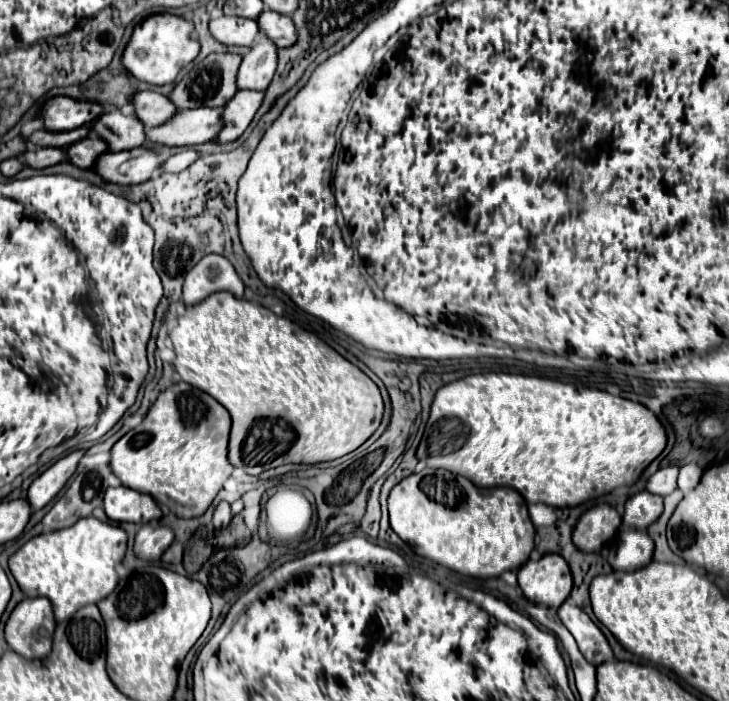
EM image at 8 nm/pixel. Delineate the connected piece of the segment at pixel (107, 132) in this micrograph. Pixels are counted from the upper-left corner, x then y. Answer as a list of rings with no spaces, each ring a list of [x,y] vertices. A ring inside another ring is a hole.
[[[120,109],[102,113],[102,117],[98,117],[90,125],[90,133],[104,139],[108,151],[134,149],[146,141],[144,125],[134,115],[132,117],[122,115]]]

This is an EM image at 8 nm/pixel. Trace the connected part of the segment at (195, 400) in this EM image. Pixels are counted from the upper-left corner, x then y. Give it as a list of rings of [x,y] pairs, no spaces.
[[[180,381],[162,391],[146,419],[112,447],[110,467],[124,487],[148,493],[182,519],[200,517],[234,471],[228,461],[230,413],[208,393]]]

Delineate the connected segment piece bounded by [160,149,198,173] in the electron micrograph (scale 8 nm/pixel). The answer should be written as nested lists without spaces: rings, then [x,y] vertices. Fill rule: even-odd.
[[[182,151],[182,153],[178,153],[178,155],[172,155],[172,157],[168,157],[162,165],[160,165],[160,171],[168,171],[168,173],[178,173],[178,171],[182,171],[182,169],[186,169],[186,165],[190,165],[192,161],[196,161],[196,157],[198,157],[198,153],[196,151]]]

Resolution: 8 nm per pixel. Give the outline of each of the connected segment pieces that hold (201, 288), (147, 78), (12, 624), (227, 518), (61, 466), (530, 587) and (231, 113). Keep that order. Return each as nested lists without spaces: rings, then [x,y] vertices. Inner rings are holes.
[[[206,255],[188,271],[182,299],[186,307],[190,307],[218,291],[228,291],[236,299],[242,299],[244,285],[238,273],[232,269],[230,261],[226,261],[226,257]]]
[[[160,13],[160,15],[150,15],[148,19],[144,19],[134,27],[132,37],[122,51],[120,61],[124,69],[132,73],[136,79],[150,85],[166,85],[174,83],[180,69],[192,63],[198,57],[198,53],[200,53],[200,43],[194,33],[194,25],[184,17]]]
[[[26,597],[14,607],[4,627],[8,647],[26,659],[42,659],[52,649],[54,625],[50,601],[46,597]]]
[[[226,501],[218,503],[216,511],[214,511],[214,517],[212,517],[212,523],[214,523],[214,529],[222,529],[226,527],[228,523],[232,521],[232,513],[230,513],[230,505]]]
[[[86,449],[72,451],[70,455],[58,459],[52,467],[48,467],[40,477],[34,479],[34,483],[28,489],[28,501],[34,509],[42,509],[58,495],[58,491],[66,485],[68,477],[76,471],[78,461],[82,459],[84,453]]]
[[[544,555],[540,561],[528,561],[518,569],[518,585],[528,601],[556,609],[564,603],[564,599],[572,591],[570,567],[566,565],[564,557],[560,557],[560,555]]]
[[[238,91],[224,107],[222,107],[222,129],[214,143],[232,143],[236,141],[244,129],[250,125],[254,113],[262,103],[262,91]]]

